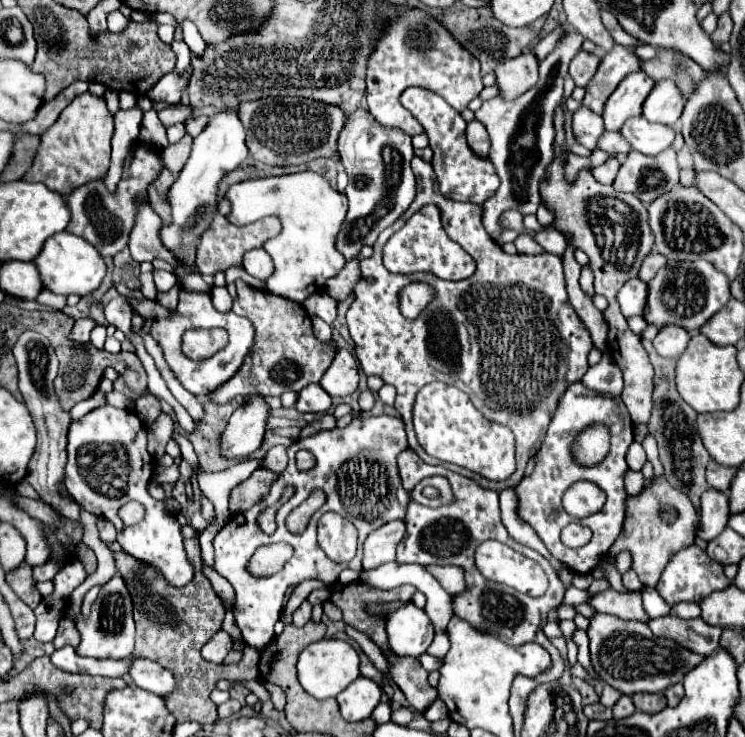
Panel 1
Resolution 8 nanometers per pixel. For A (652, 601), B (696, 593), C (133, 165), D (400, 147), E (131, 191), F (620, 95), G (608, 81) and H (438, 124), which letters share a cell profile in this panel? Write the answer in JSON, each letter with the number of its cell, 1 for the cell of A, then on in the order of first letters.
{"A":1,"B":2,"C":3,"D":4,"E":3,"F":5,"G":6,"H":7}

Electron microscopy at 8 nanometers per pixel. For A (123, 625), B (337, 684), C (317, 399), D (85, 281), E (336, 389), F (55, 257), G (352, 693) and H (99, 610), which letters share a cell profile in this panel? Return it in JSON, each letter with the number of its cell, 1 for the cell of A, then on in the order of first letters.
{"A":1,"B":2,"C":3,"D":4,"E":5,"F":4,"G":6,"H":1}

